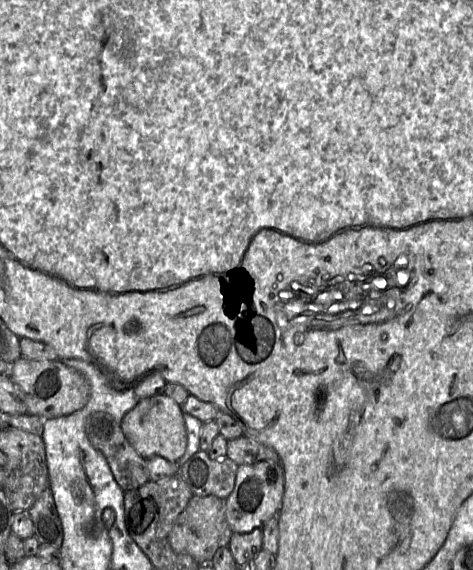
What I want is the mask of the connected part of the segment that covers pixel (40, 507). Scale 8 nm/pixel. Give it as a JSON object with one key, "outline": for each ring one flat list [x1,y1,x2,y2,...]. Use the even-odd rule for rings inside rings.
{"outline":[[51,488,45,489,28,510,34,526,34,536,41,546,61,549,63,527]]}

